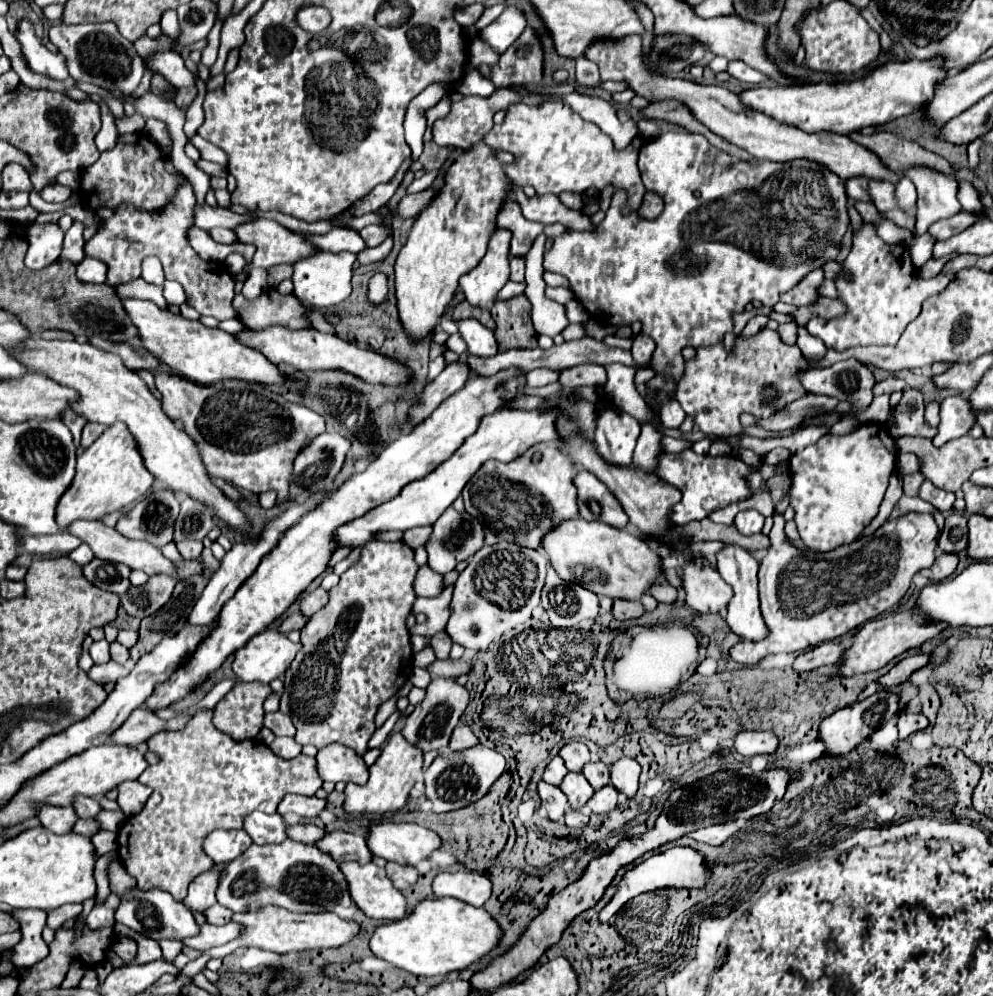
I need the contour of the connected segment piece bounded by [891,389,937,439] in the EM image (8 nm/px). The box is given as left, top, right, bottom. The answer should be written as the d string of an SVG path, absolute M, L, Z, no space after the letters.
M907 389L901 397L901 403L897 407L895 413L895 425L891 427L891 433L897 437L901 435L911 435L911 437L927 437L933 439L935 437L935 429L927 425L925 417L923 417L923 395L915 389Z

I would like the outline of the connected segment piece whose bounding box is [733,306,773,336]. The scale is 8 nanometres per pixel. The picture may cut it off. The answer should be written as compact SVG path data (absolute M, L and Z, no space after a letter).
M763 306L758 309L754 308L752 311L745 311L743 313L735 313L733 315L734 334L738 336L752 316L755 316L757 314L767 315L770 313L771 310L773 309L770 307Z

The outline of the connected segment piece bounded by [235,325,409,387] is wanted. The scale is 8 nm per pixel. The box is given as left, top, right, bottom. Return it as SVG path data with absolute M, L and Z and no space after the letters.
M271 325L265 329L243 329L235 335L239 343L245 343L251 349L261 351L271 363L279 365L285 363L295 371L317 371L317 369L345 369L357 377L361 377L367 383L381 383L381 385L405 385L409 383L409 371L405 371L403 365L393 363L393 359L385 359L383 355L375 351L365 351L355 347L353 343L347 343L335 335L319 333L317 329L299 329L291 331L281 325Z

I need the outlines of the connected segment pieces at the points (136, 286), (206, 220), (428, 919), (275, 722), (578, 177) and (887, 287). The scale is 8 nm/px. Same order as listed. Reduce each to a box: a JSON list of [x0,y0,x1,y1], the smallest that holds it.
[[115,279,167,309],[193,205,251,229],[369,897,501,977],[265,711,295,737],[483,97,645,215],[805,223,955,349]]

